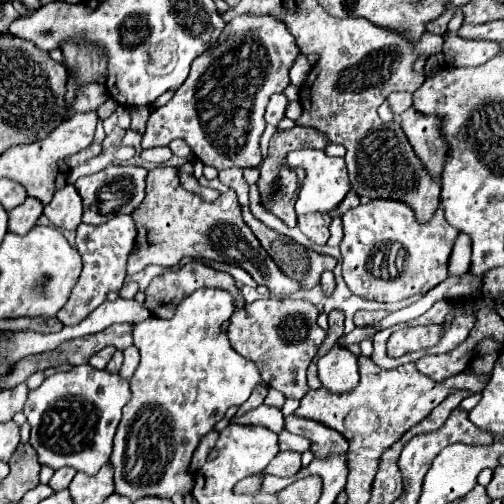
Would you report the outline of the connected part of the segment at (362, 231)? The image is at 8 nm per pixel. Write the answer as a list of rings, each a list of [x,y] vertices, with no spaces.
[[[376,198],[344,212],[342,222],[344,222],[344,240],[340,244],[342,276],[354,294],[376,302],[400,302],[416,294],[426,294],[430,288],[448,278],[446,264],[458,232],[446,222],[442,204],[438,204],[434,216],[428,222],[420,222],[416,220],[414,210],[406,202]]]

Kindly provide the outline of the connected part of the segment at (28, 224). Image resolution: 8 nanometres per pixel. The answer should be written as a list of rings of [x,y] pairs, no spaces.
[[[26,198],[24,204],[16,206],[8,212],[8,230],[14,234],[26,234],[36,226],[38,218],[42,216],[42,202],[36,198]]]

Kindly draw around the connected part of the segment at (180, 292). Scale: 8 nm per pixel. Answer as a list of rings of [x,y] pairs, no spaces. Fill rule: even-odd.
[[[190,262],[190,264],[186,264],[186,266],[182,266],[182,268],[174,270],[174,272],[166,272],[166,274],[162,274],[162,276],[154,278],[152,284],[146,288],[146,302],[144,302],[144,306],[146,306],[146,308],[150,310],[150,314],[156,316],[156,318],[170,318],[184,296],[190,296],[190,294],[196,292],[198,288],[212,288],[212,286],[222,288],[222,290],[226,290],[226,292],[232,292],[232,296],[234,296],[234,300],[236,300],[236,310],[242,310],[242,308],[246,306],[244,296],[242,296],[240,288],[236,286],[236,280],[234,280],[228,272],[218,272],[218,270],[214,270],[214,268],[210,268],[210,266],[204,266],[204,264],[200,264],[200,262]]]

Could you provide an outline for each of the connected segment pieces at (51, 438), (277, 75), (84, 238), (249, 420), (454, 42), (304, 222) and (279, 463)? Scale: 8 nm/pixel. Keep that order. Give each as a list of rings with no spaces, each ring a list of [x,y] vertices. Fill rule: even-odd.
[[[90,364],[48,376],[40,388],[28,394],[28,402],[22,410],[32,426],[30,444],[38,452],[40,464],[54,470],[72,466],[84,474],[96,474],[110,462],[114,432],[128,400],[128,380],[120,380],[118,374],[108,374],[106,370],[96,370]]]
[[[268,14],[236,16],[224,26],[220,40],[214,44],[214,48],[208,48],[208,52],[204,52],[192,62],[188,80],[176,90],[172,100],[150,114],[146,132],[142,136],[142,148],[168,146],[172,140],[180,138],[192,148],[194,156],[202,164],[214,166],[216,170],[232,166],[256,168],[262,162],[260,138],[266,128],[264,122],[266,104],[272,94],[284,92],[284,88],[290,86],[290,68],[294,66],[298,54],[300,48],[296,46],[296,38],[290,34],[282,20],[276,20],[274,16]]]
[[[116,216],[110,222],[100,224],[100,226],[92,226],[92,224],[84,224],[84,222],[78,226],[78,230],[76,230],[76,248],[82,254],[84,268],[82,268],[78,284],[72,290],[70,300],[56,314],[56,318],[62,324],[72,326],[72,324],[82,322],[100,304],[104,304],[108,300],[108,292],[120,290],[124,286],[126,258],[134,248],[134,238],[136,238],[136,228],[134,228],[130,216]]]
[[[262,404],[258,408],[246,412],[240,418],[232,418],[230,422],[238,422],[238,424],[260,424],[260,426],[266,426],[272,432],[278,434],[282,430],[282,426],[284,426],[284,416],[282,416],[282,410],[280,408]]]
[[[450,34],[442,52],[454,66],[480,66],[500,52],[500,44],[486,40],[462,40],[456,34]]]
[[[308,214],[298,216],[298,228],[316,244],[326,244],[328,240],[328,226],[332,216],[320,216],[320,214]]]
[[[280,452],[264,472],[274,476],[294,476],[302,468],[300,460],[302,460],[300,452]]]

